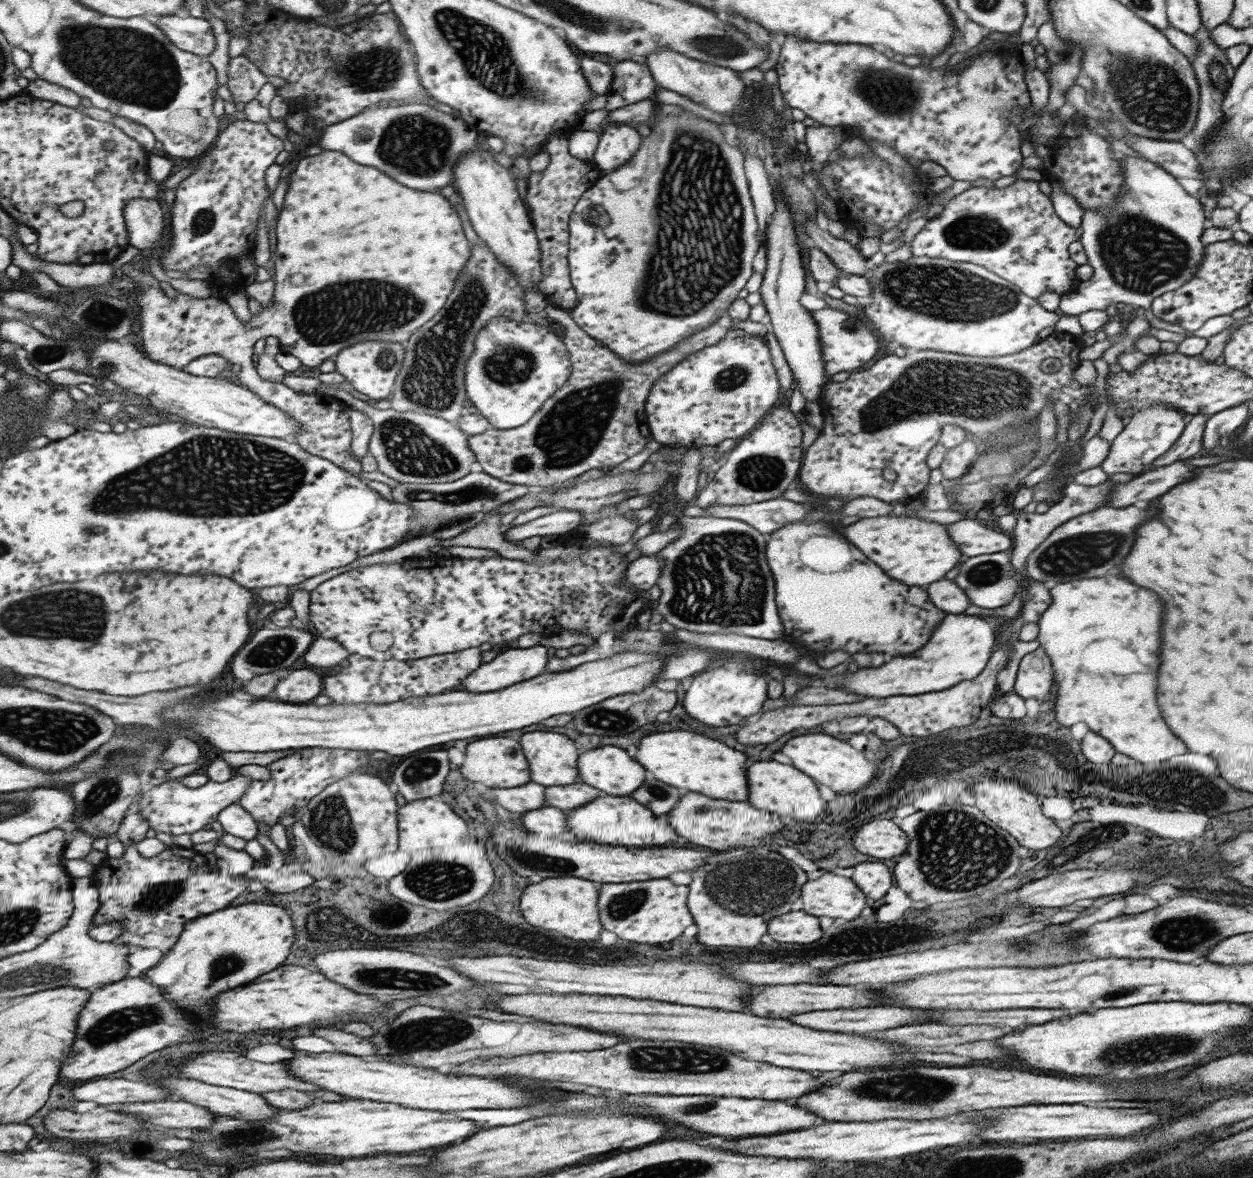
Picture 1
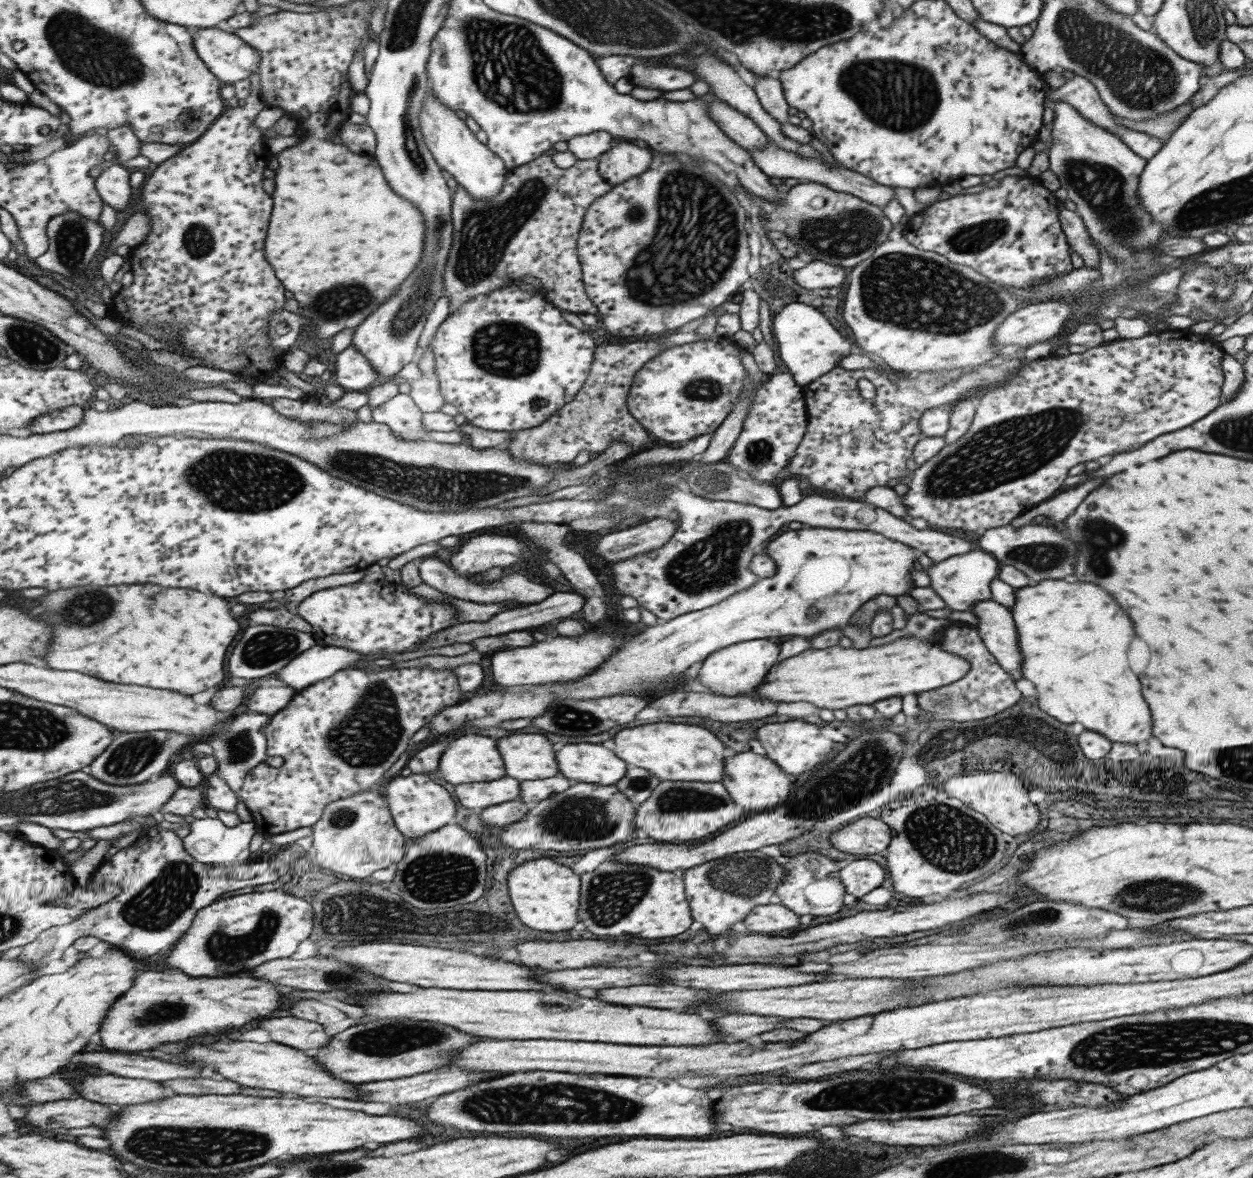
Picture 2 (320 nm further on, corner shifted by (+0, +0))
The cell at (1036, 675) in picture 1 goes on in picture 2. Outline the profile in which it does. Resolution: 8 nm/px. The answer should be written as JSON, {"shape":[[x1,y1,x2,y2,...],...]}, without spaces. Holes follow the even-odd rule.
{"shape":[[993,599,975,603,969,610,976,618,976,631,985,648,997,660,997,664,1015,676,1021,678,1019,666,1021,656,1017,652,1017,634,1015,624,1007,608,997,604]]}

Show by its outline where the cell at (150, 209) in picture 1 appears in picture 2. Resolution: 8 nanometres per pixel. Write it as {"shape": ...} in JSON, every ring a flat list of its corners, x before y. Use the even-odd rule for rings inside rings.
{"shape":[[116,164,97,175,98,193,113,209,127,210,131,206,131,173,127,167]]}

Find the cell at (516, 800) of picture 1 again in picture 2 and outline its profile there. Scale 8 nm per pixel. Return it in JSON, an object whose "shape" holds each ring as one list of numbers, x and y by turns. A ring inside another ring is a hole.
{"shape":[[501,776,499,780,491,780,491,782,454,785,453,792,461,806,478,811,489,804,518,799,519,783,509,776]]}

